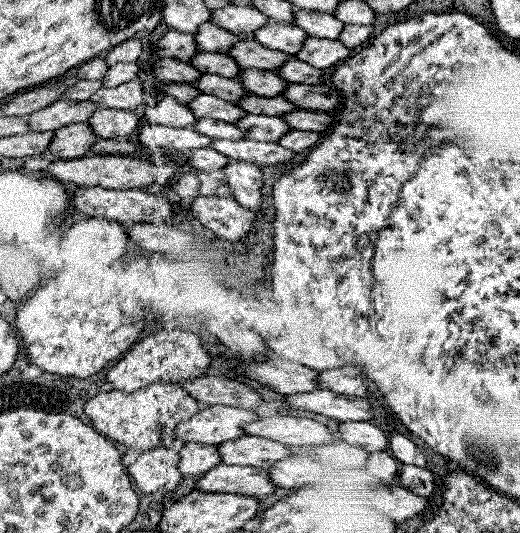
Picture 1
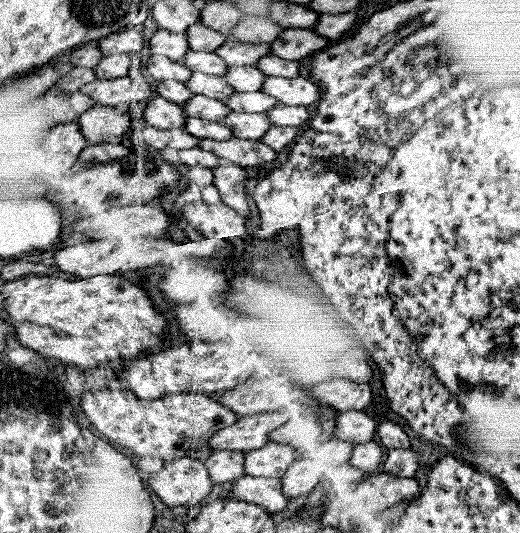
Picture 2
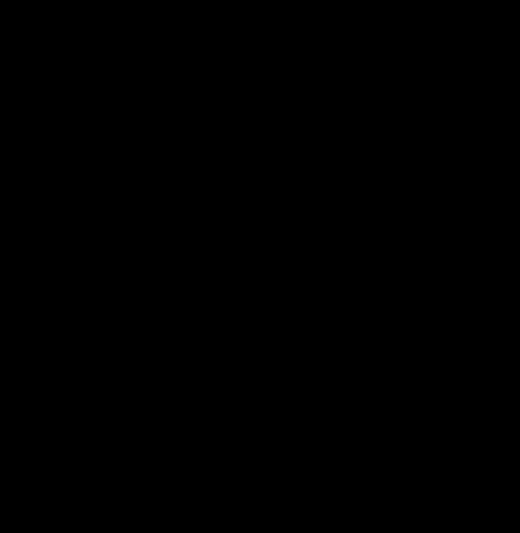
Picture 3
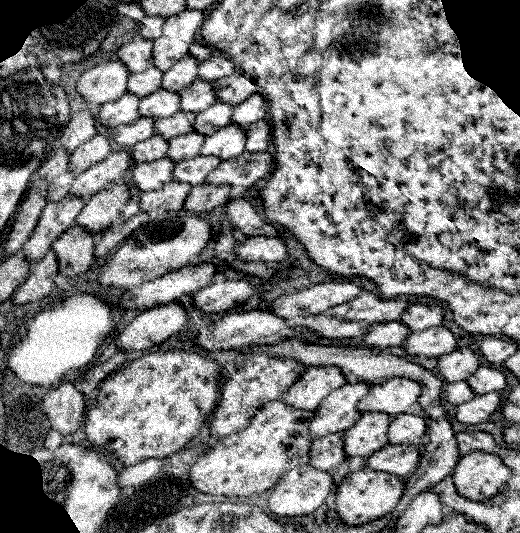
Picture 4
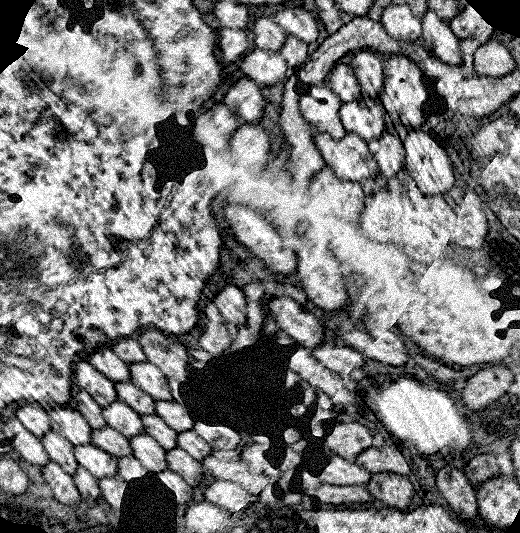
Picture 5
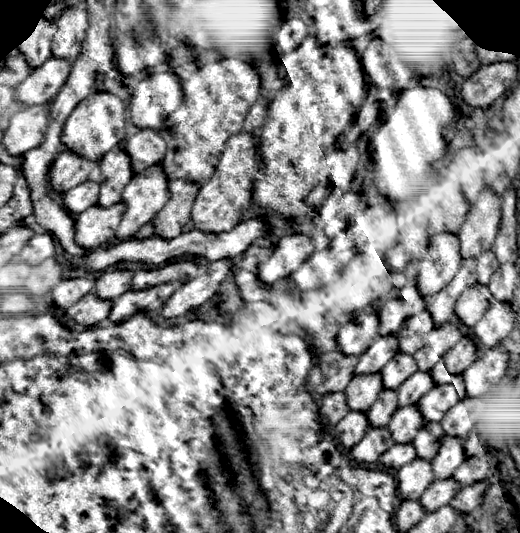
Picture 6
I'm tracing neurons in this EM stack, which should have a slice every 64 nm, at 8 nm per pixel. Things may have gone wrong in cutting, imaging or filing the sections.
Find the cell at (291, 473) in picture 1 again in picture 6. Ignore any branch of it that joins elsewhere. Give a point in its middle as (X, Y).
(84, 195)

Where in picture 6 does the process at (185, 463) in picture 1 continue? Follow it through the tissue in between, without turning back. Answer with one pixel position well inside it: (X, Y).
(146, 146)

